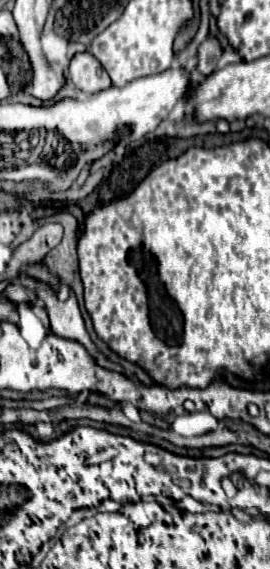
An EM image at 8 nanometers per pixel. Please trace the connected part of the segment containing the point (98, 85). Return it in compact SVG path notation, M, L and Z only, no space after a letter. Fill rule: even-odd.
M81 52L73 56L69 64L69 76L71 76L71 82L85 94L101 92L113 86L109 74L103 70L99 60L89 52Z

